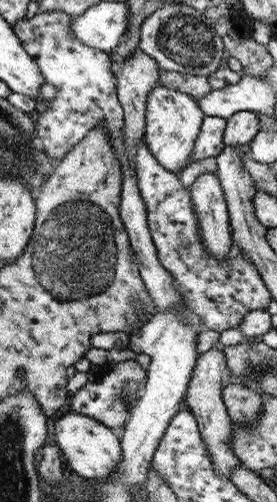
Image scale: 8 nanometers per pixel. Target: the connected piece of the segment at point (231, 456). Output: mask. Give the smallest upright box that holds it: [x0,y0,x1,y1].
[185,348,243,478]

